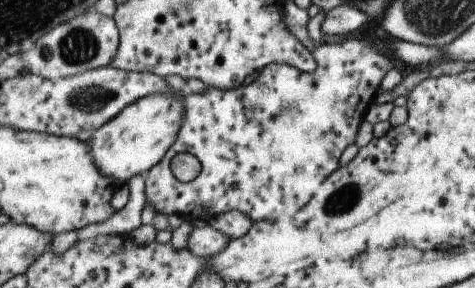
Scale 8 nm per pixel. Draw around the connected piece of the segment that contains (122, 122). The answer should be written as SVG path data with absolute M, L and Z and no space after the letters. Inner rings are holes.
M174 90L173 92L149 93L122 108L114 117L97 127L92 137L86 141L91 149L95 168L98 168L103 176L111 177L111 180L122 180L123 183L132 176L146 174L153 165L156 165L162 159L166 150L175 140L183 120L182 102L177 91Z

